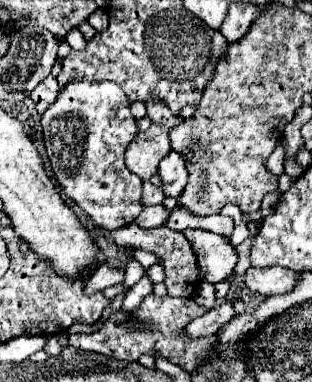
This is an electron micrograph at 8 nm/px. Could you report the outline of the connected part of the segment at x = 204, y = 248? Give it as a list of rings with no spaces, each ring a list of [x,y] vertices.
[[[185,229],[185,237],[197,255],[201,277],[205,281],[217,283],[231,277],[231,271],[237,263],[237,253],[229,241],[205,229]]]

